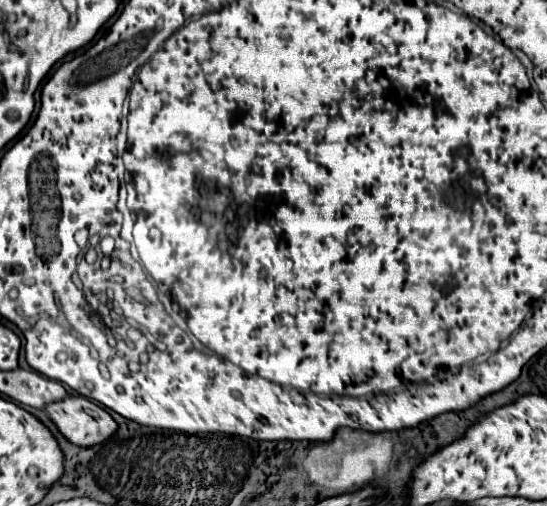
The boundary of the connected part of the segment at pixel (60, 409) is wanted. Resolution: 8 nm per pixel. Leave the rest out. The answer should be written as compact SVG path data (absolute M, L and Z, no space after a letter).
M71 395L63 401L51 403L45 407L45 411L59 433L69 443L79 447L103 443L117 431L113 417L81 395Z

